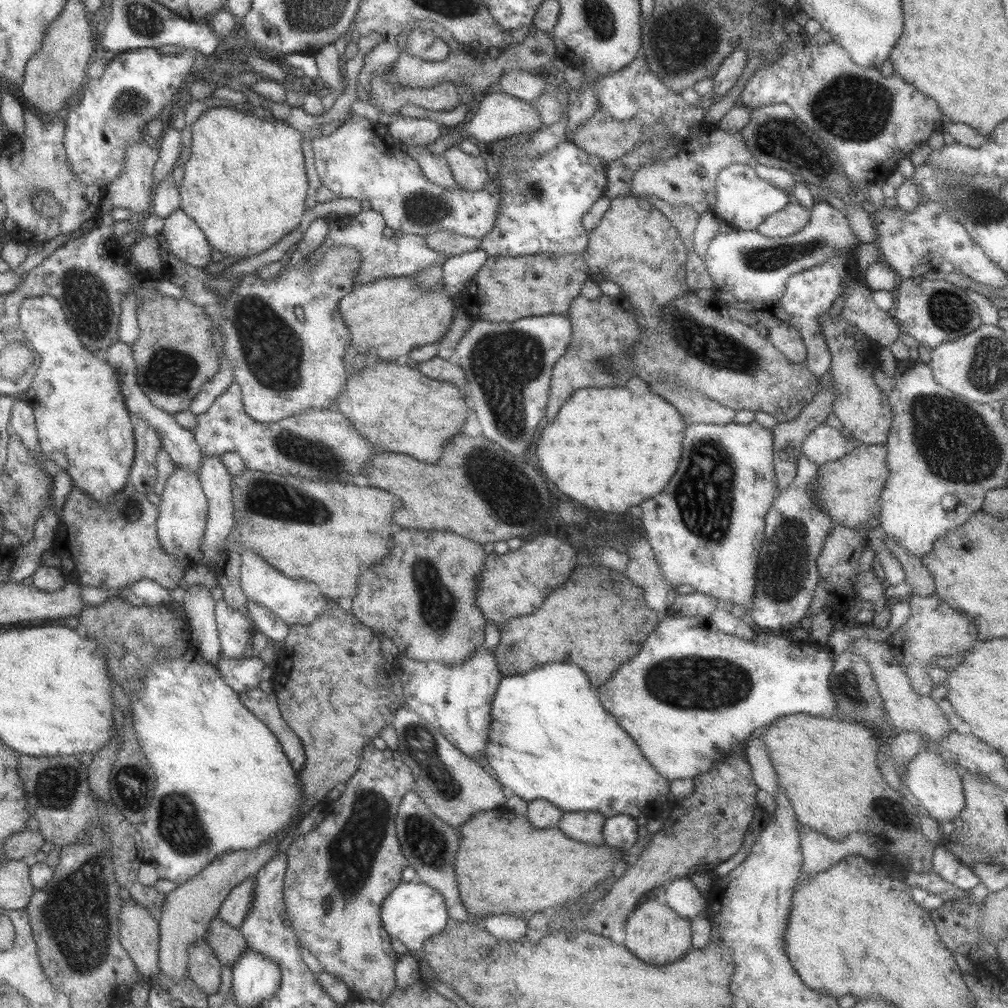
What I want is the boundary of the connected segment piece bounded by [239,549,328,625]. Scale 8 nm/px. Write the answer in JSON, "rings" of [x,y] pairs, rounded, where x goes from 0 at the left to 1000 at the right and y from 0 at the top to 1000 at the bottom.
{"rings":[[[240,546],[238,550],[238,582],[245,596],[251,596],[286,620],[307,620],[324,604],[325,593],[317,588],[313,579],[287,573],[270,563],[250,546]]]}

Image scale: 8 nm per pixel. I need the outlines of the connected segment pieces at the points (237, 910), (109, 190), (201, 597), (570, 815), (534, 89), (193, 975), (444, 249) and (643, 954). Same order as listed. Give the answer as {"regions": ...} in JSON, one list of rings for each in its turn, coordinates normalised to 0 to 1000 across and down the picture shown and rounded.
{"regions":[[[[253,871],[244,872],[228,883],[220,893],[215,907],[221,915],[227,919],[238,919],[249,899],[251,879]]],[[[142,139],[128,144],[123,153],[123,171],[120,172],[114,179],[107,182],[103,187],[103,192],[99,198],[99,208],[101,212],[106,212],[111,206],[125,206],[134,212],[139,212],[141,216],[150,212],[150,199],[152,183],[151,169],[153,161],[157,156],[156,146],[148,147]]],[[[188,580],[182,592],[182,607],[186,614],[188,635],[195,647],[211,659],[220,651],[212,610],[212,593],[202,580]]],[[[590,805],[561,806],[555,813],[553,821],[572,833],[572,835],[586,835],[598,837],[597,820],[601,812]]],[[[501,70],[491,84],[491,88],[519,101],[527,102],[541,90],[539,75],[526,70]]],[[[197,932],[186,941],[186,947],[186,970],[205,987],[213,986],[217,980],[218,956],[209,939],[202,932]]],[[[445,228],[421,232],[420,236],[428,248],[438,250],[443,255],[451,254],[458,250],[467,250],[476,246],[476,236],[457,234]]],[[[642,892],[634,897],[622,911],[618,938],[642,956],[662,956],[676,950],[686,940],[685,912],[666,905],[656,892]]]]}

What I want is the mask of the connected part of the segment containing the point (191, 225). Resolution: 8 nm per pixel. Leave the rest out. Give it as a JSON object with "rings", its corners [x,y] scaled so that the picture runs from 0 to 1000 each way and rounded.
{"rings":[[[179,206],[162,217],[160,237],[180,260],[202,266],[209,259],[209,245],[197,225]]]}

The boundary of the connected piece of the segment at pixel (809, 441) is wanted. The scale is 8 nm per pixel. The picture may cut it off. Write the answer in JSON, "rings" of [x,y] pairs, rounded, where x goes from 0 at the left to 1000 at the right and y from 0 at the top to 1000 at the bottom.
{"rings":[[[816,419],[798,435],[794,448],[799,456],[803,456],[813,463],[835,454],[845,443],[846,440],[843,440],[841,435],[836,433],[833,427]]]}

